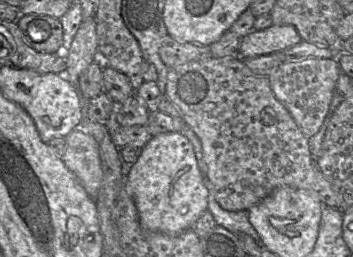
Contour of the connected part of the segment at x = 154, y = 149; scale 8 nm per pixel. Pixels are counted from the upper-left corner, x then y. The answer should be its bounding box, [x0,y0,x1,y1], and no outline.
[125,132,208,235]

